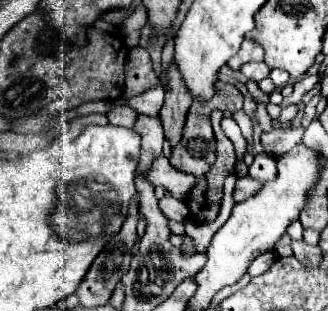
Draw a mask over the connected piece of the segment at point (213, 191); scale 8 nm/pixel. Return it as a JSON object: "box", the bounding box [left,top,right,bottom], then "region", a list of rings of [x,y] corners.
{"box":[185,111,237,223],"region":[[[223,111],[211,113],[211,125],[217,143],[217,161],[203,177],[195,181],[195,185],[185,197],[185,203],[189,207],[189,219],[195,223],[211,223],[217,219],[223,201],[223,181],[235,169],[235,161],[237,161],[233,143],[221,129],[221,119],[223,119]]]}

